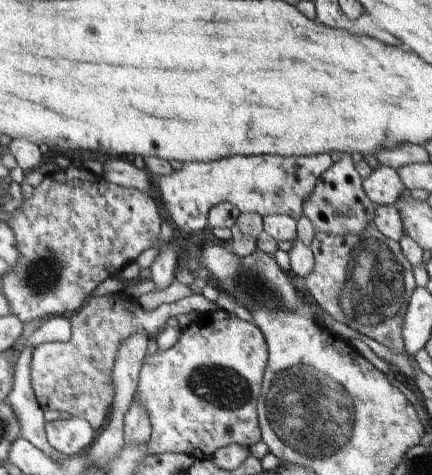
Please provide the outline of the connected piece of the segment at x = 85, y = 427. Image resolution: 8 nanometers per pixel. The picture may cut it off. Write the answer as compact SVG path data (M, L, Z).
M80 417L45 421L45 433L51 446L68 456L86 452L96 435L91 424Z

